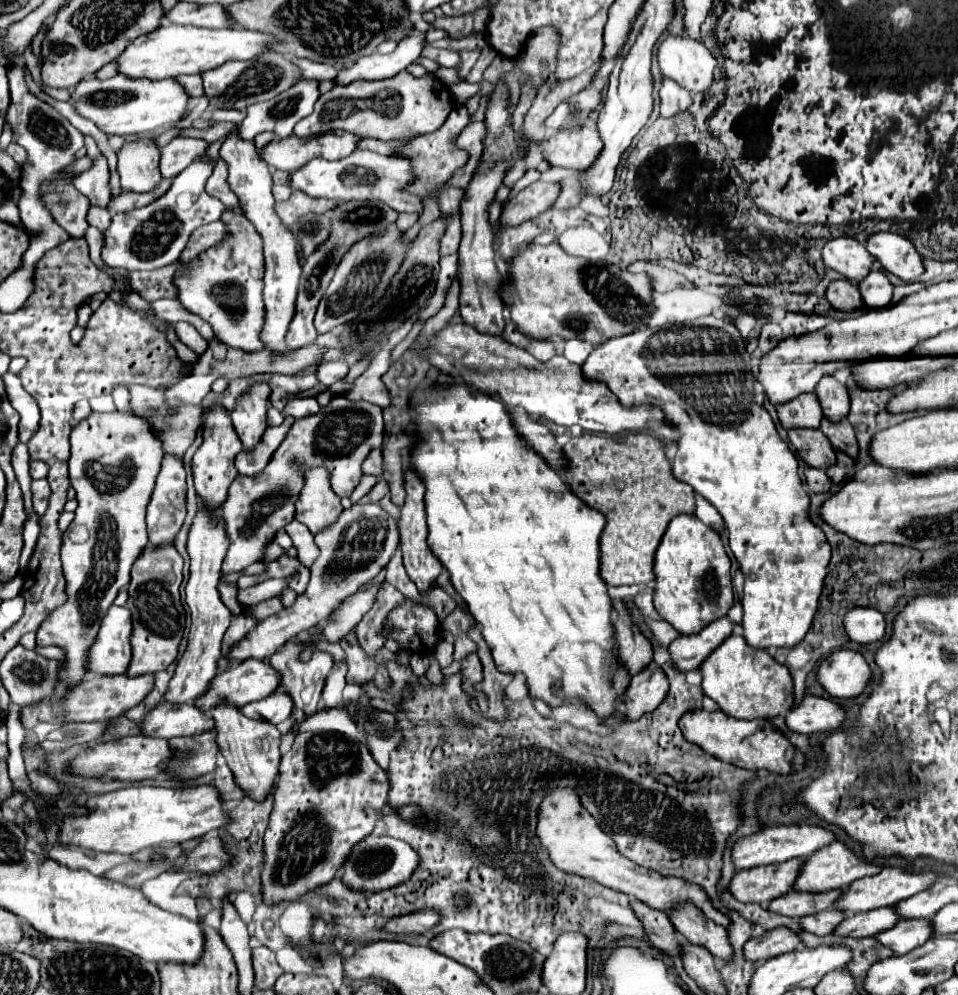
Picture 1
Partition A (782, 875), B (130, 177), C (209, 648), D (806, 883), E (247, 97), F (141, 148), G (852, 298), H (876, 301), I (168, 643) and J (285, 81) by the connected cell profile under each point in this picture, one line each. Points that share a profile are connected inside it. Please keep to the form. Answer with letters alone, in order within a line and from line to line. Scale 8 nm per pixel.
A
B F
C
D
E J
G
H
I

